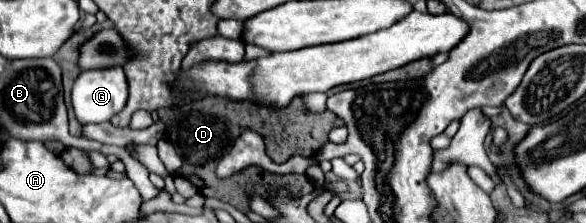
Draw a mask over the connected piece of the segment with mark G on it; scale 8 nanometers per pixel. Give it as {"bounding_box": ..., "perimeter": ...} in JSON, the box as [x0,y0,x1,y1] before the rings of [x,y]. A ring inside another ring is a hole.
{"bounding_box":[72,68,128,124],"perimeter":[[[122,68],[80,72],[72,88],[72,108],[80,124],[108,122],[128,100]]]}

